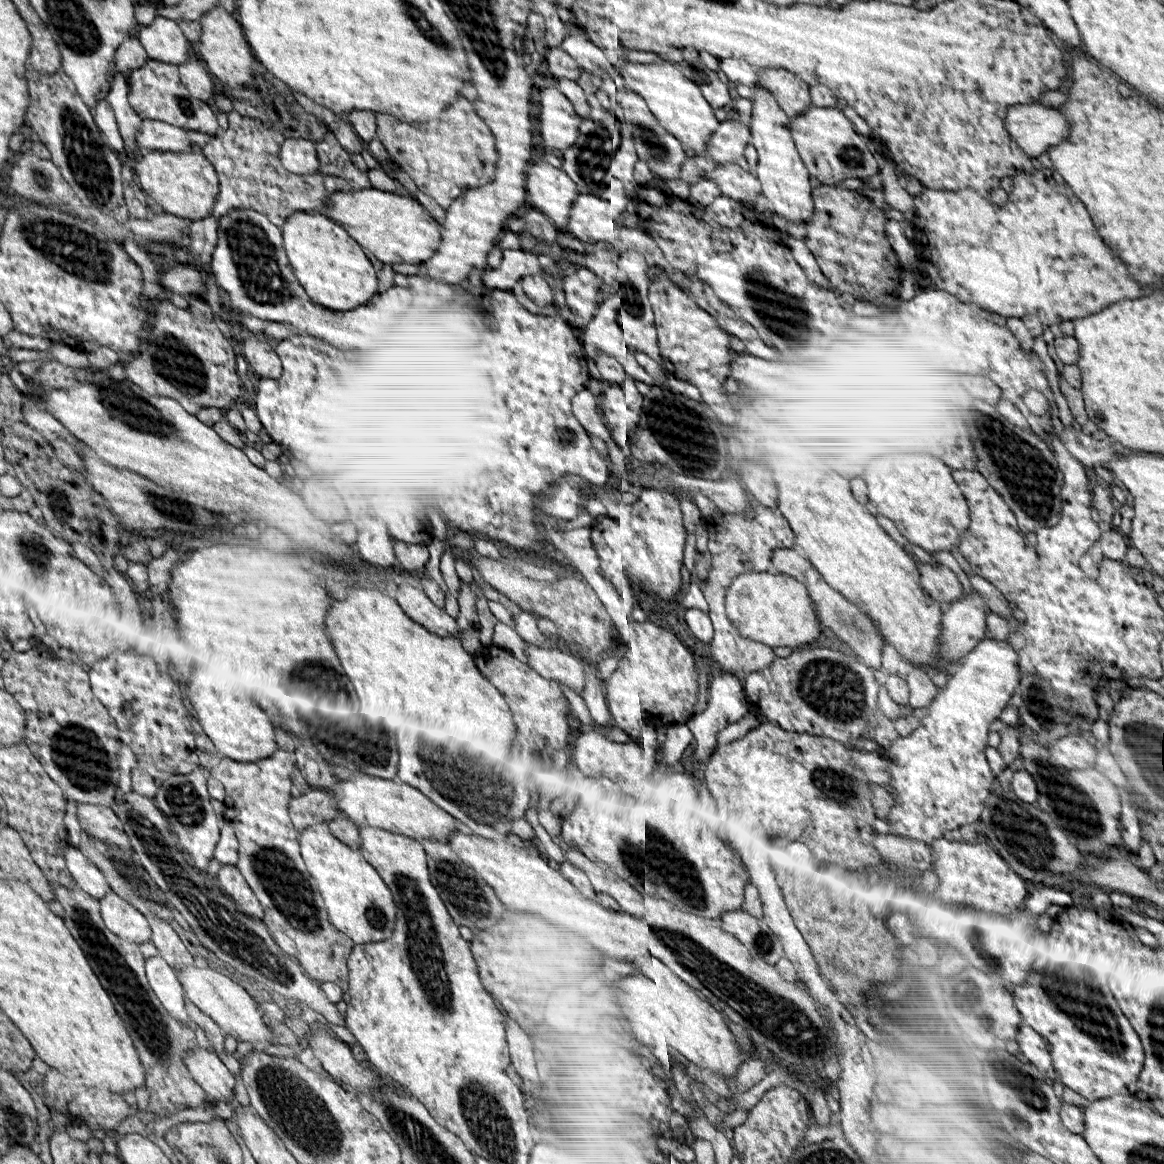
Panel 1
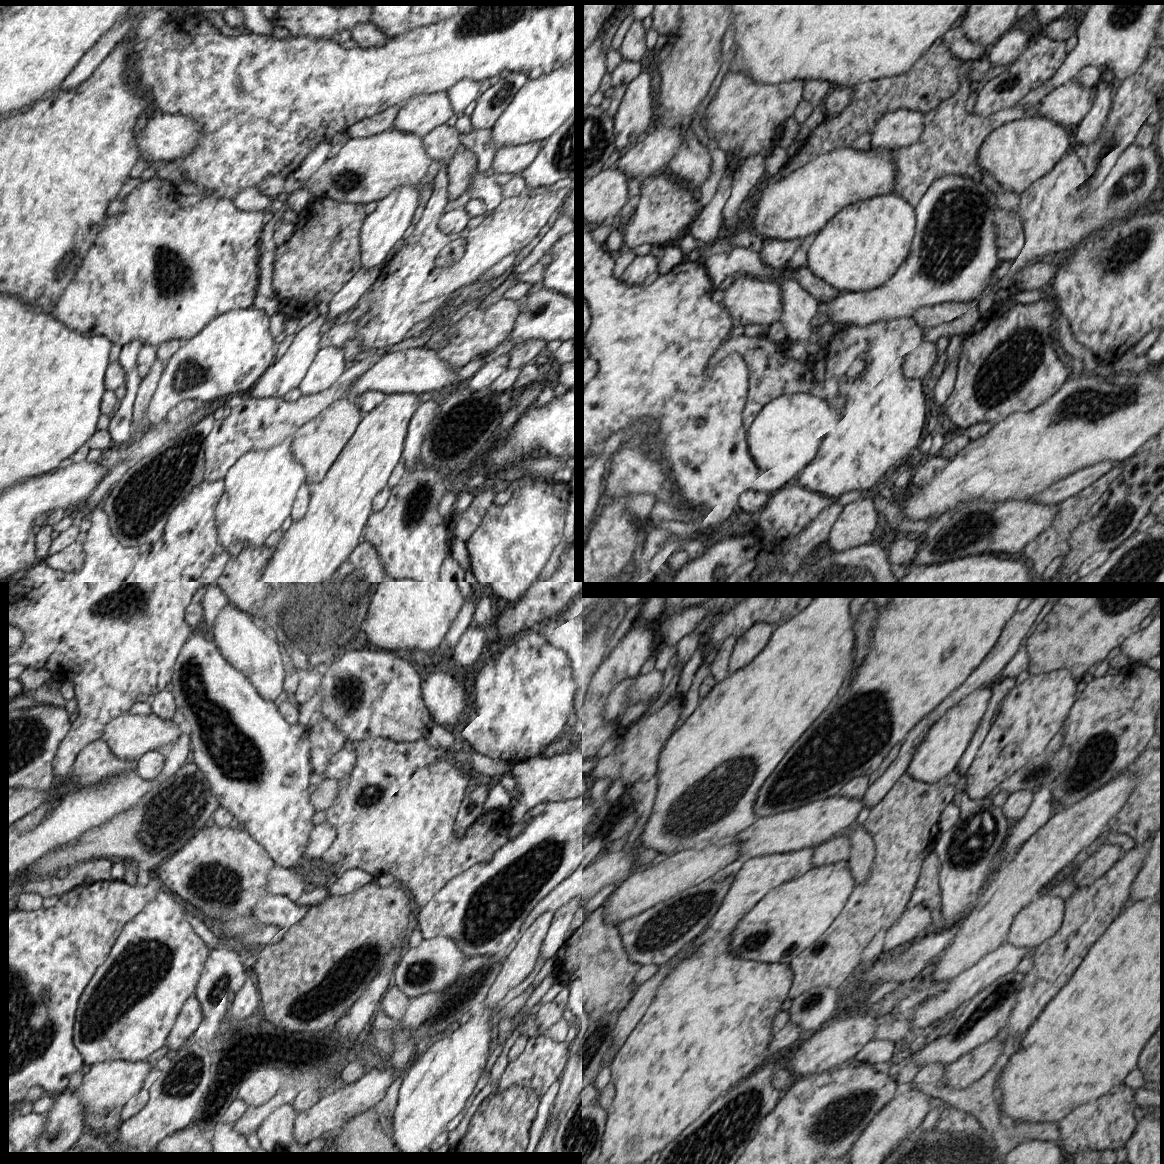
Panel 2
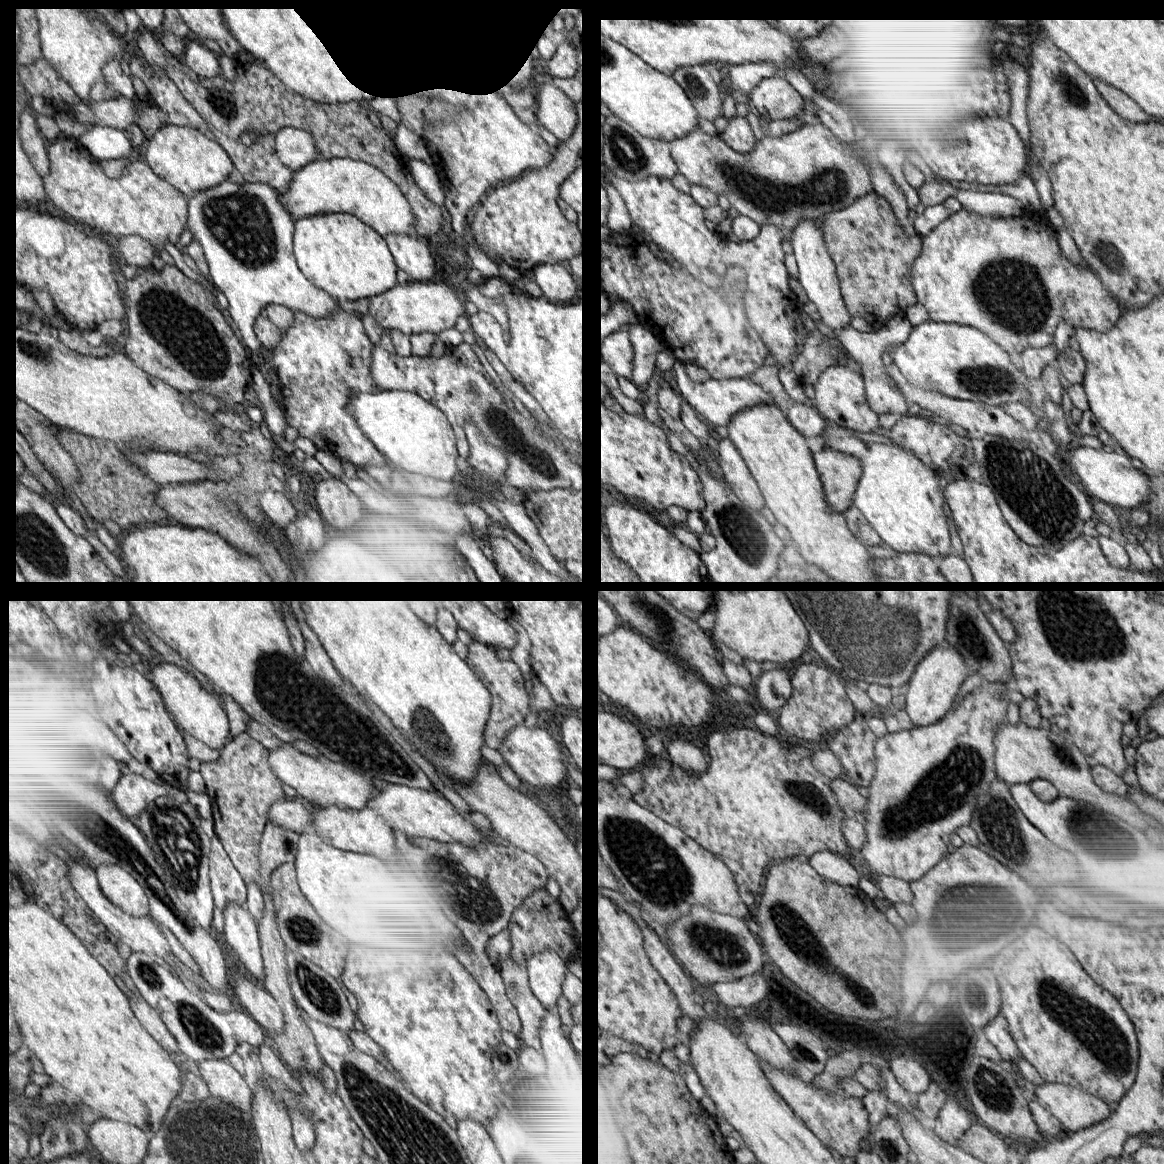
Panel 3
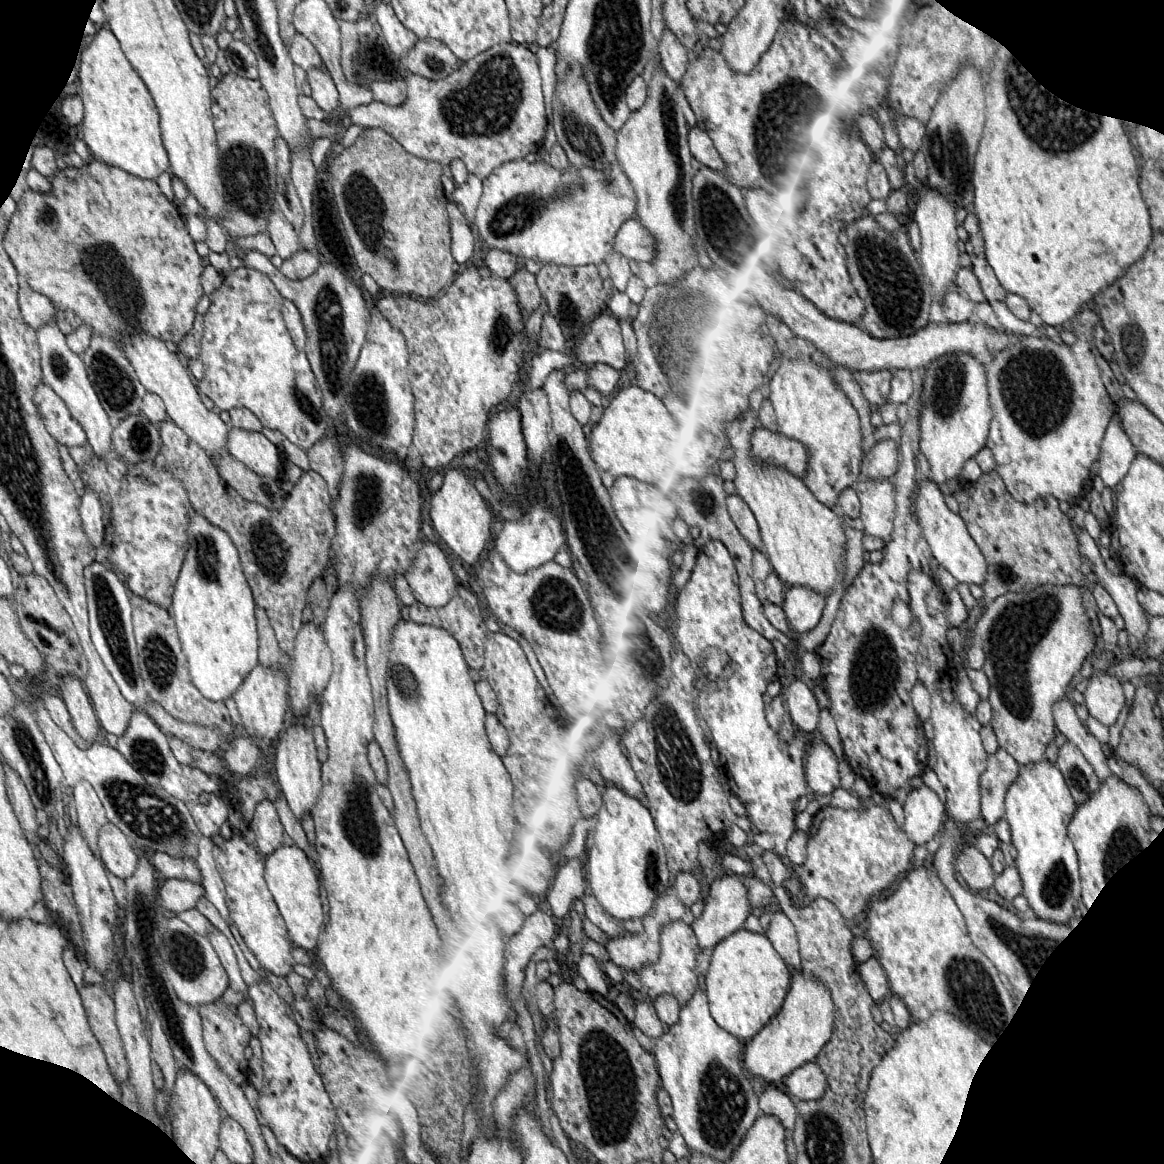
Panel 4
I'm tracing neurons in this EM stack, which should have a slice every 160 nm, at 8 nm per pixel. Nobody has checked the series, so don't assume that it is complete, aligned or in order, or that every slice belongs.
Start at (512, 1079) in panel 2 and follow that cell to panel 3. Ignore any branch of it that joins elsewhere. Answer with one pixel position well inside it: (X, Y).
(607, 1046)

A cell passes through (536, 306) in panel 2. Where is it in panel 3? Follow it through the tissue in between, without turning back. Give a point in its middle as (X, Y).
(617, 350)

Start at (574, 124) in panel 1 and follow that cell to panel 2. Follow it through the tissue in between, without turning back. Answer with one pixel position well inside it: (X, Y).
(633, 115)

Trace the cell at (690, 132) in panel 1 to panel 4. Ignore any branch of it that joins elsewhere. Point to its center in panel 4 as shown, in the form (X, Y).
(1038, 805)

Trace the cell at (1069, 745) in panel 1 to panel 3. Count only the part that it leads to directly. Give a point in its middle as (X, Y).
(1022, 755)

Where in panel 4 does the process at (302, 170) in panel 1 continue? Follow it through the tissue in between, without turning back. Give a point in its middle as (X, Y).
(808, 1081)

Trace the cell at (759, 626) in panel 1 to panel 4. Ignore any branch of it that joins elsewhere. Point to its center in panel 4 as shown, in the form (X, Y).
(635, 436)

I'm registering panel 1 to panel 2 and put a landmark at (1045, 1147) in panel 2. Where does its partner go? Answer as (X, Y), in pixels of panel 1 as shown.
(118, 1131)

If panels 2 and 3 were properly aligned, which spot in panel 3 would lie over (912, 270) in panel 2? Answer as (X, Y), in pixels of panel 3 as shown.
(301, 282)

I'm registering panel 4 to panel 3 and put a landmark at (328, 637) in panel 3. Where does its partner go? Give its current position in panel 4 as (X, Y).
(424, 785)

